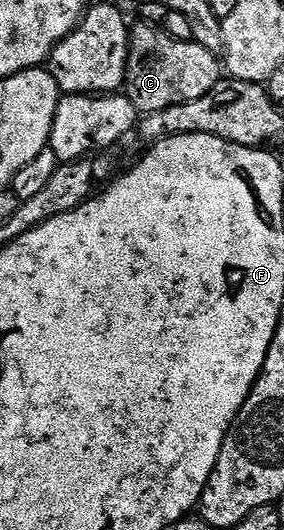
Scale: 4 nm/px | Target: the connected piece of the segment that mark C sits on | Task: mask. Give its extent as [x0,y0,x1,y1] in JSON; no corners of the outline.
[124,24,224,115]

